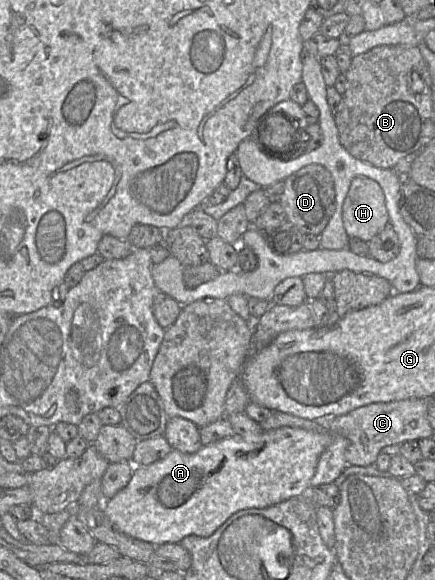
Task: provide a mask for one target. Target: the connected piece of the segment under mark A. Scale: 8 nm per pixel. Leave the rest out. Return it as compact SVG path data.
M280 427L258 436L234 435L204 445L195 453L172 449L159 461L134 467L128 485L104 501L104 512L117 530L155 546L179 543L189 535L208 537L238 511L266 508L309 492L318 460L331 444L332 436L329 430Z

